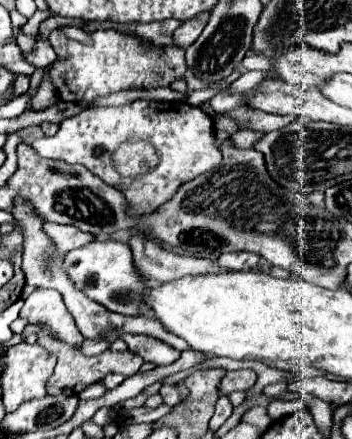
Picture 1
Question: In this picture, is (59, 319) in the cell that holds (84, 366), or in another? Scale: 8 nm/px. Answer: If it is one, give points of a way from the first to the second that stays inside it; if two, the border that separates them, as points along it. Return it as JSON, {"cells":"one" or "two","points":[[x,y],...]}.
{"cells":"two","points":[[43,330],[52,332],[58,336],[58,339],[80,348]]}

